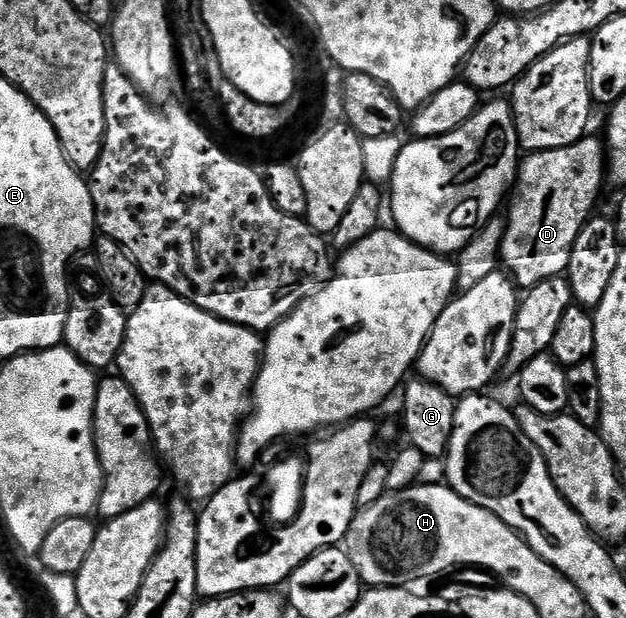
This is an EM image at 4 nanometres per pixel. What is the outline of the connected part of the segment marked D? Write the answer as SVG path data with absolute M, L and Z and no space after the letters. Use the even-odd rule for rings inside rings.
M592 137L579 138L566 148L533 150L523 155L515 190L507 203L500 249L503 269L517 287L537 286L542 280L559 278L567 271L574 240L593 217L600 185L606 182L606 146L601 139L599 142Z

